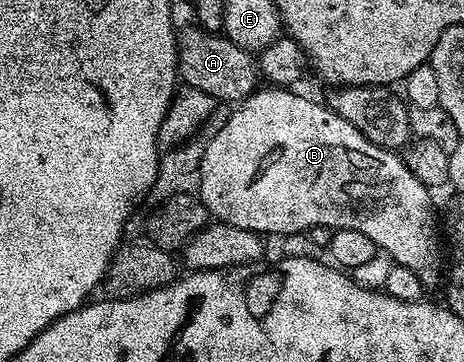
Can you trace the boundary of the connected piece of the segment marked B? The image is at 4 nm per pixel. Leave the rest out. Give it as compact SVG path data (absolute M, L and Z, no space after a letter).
M267 85L264 88L264 91L262 89L252 91L246 99L236 106L239 108L235 112L232 110L228 114L225 129L215 131L212 134L213 137L210 136L207 139L207 147L203 150L203 160L199 170L197 197L205 205L208 216L221 223L237 225L237 229L249 229L260 237L267 237L267 234L295 235L298 231L309 230L310 227L331 227L330 229L335 231L357 229L357 233L365 233L365 237L369 237L369 241L373 241L382 254L390 255L392 264L400 263L413 269L413 273L417 273L421 277L424 285L431 285L438 275L440 278L441 271L438 271L439 243L435 240L435 211L431 208L432 192L421 181L417 181L417 177L413 177L413 173L409 173L402 158L394 150L370 143L356 127L349 125L349 121L345 121L322 102L319 104L314 103L311 99L302 99L301 96L294 95L296 92L291 89L274 85Z

